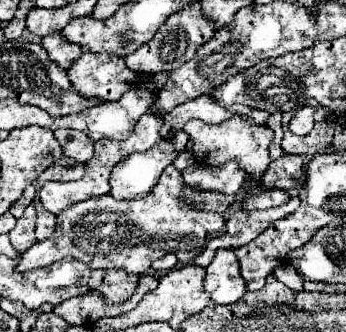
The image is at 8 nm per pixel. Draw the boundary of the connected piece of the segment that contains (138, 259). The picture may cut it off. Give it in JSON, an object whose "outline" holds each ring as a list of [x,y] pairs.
{"outline":[[[170,165],[148,197],[140,201],[114,201],[110,195],[102,195],[68,207],[56,217],[58,221],[52,237],[34,243],[32,249],[22,255],[16,273],[48,267],[64,257],[84,261],[92,265],[92,269],[128,269],[128,273],[142,273],[168,253],[174,253],[178,261],[190,263],[204,251],[208,231],[220,231],[224,219],[218,213],[186,203],[182,197],[184,187],[186,183],[180,171]]]}

